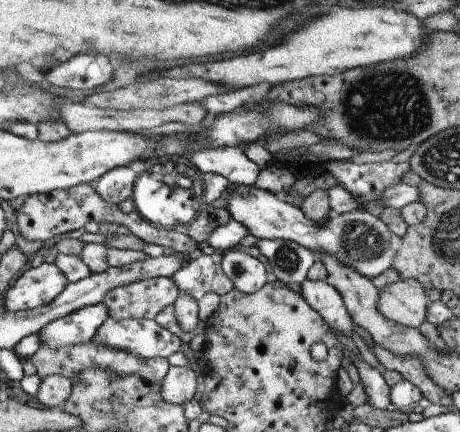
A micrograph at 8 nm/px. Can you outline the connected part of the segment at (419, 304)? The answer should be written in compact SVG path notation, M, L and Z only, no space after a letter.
M416 279L388 284L381 291L381 312L393 322L419 327L426 322L430 298L422 282Z

